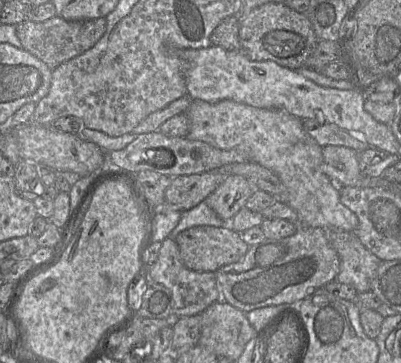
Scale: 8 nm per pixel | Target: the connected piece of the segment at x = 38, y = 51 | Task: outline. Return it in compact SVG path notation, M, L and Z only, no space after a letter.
M55 16L44 22L22 22L16 25L16 35L24 50L54 69L92 48L104 35L106 27L106 18L66 21L61 16Z

